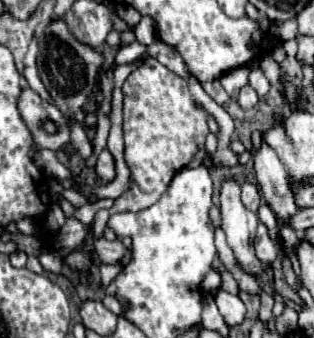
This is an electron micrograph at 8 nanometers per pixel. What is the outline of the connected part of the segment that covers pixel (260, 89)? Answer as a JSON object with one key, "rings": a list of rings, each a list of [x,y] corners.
{"rings":[[[254,67],[254,69],[250,71],[248,83],[252,85],[252,89],[254,89],[254,91],[256,91],[260,97],[264,97],[264,95],[268,93],[268,89],[270,89],[270,83],[268,83],[268,79],[264,77],[264,73],[262,73],[258,67]]]}

